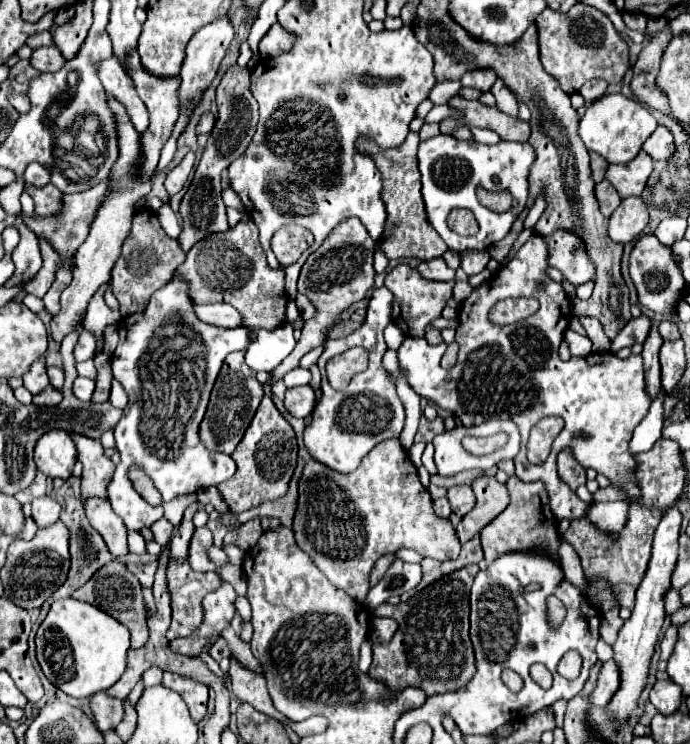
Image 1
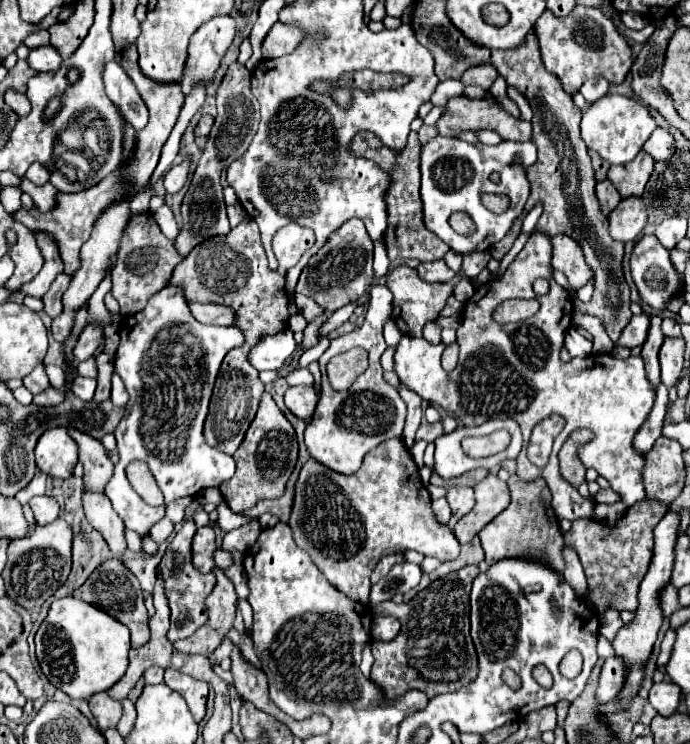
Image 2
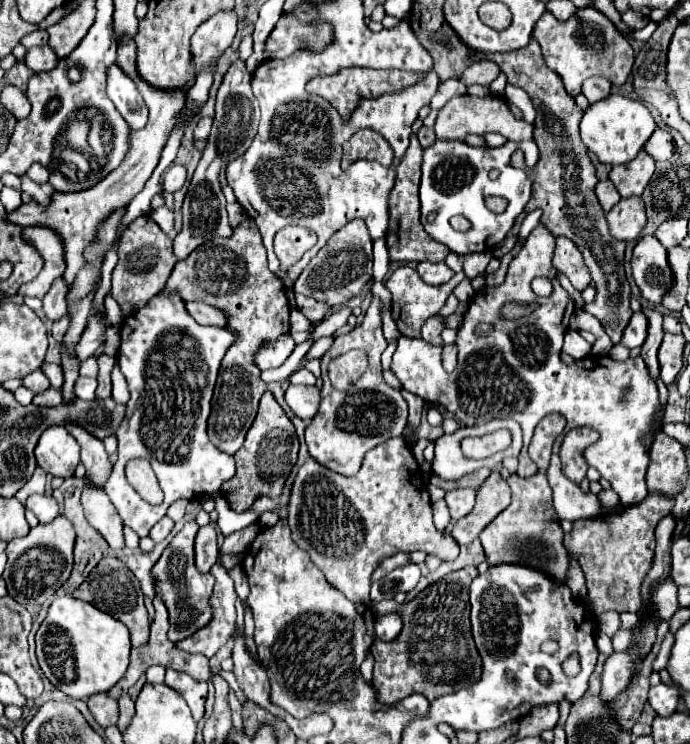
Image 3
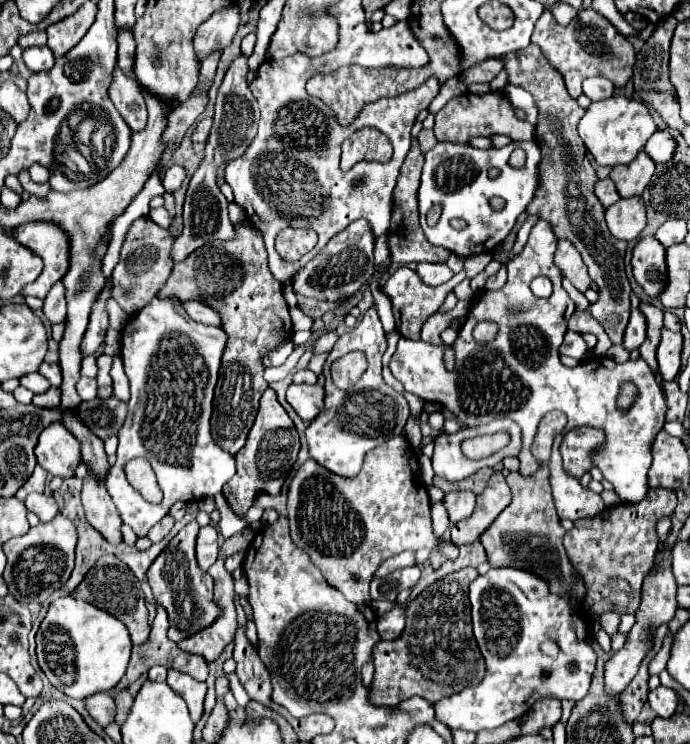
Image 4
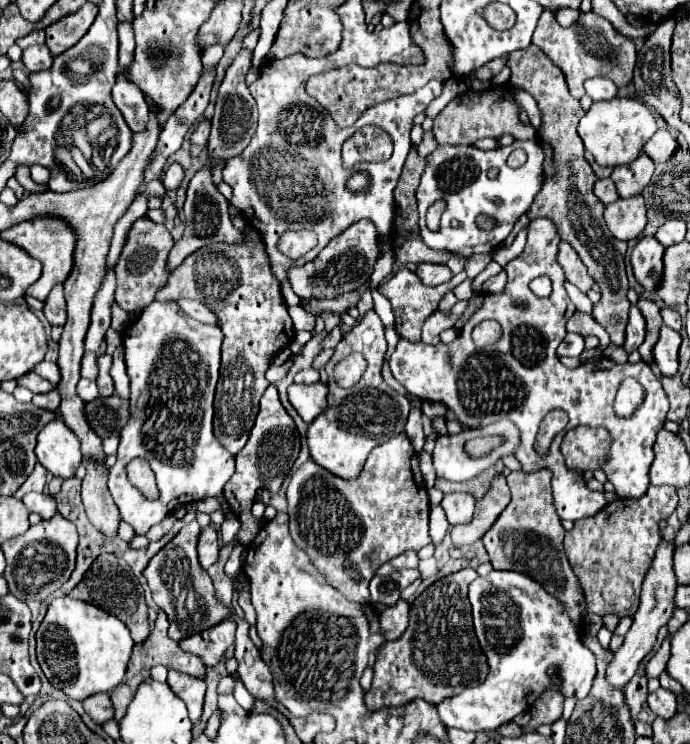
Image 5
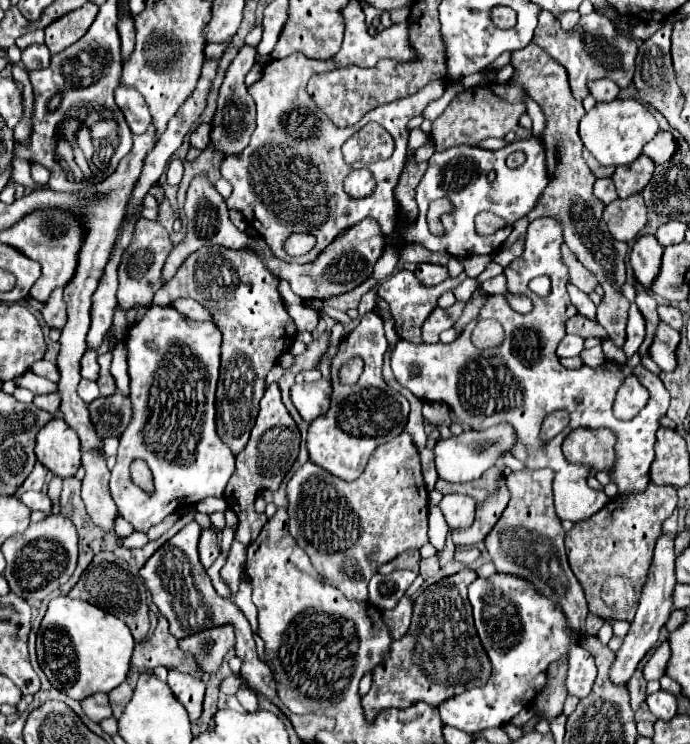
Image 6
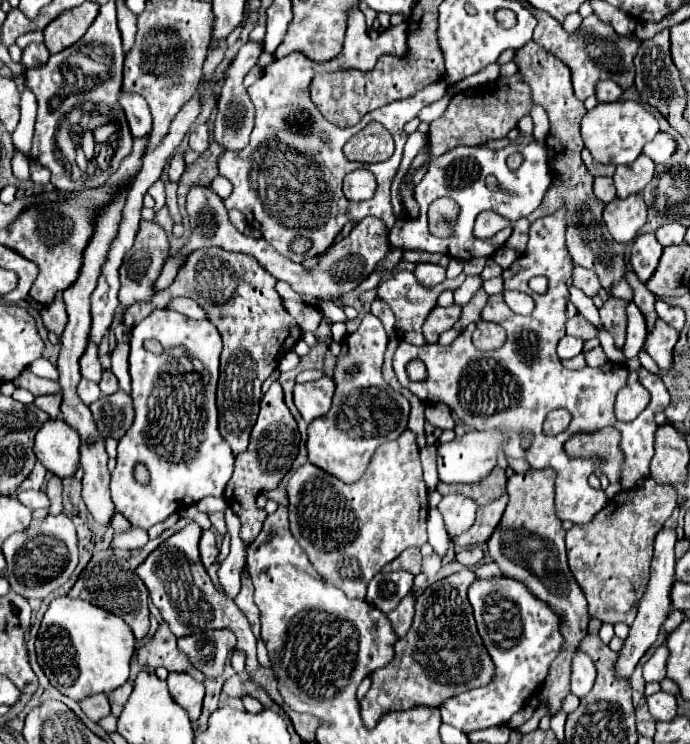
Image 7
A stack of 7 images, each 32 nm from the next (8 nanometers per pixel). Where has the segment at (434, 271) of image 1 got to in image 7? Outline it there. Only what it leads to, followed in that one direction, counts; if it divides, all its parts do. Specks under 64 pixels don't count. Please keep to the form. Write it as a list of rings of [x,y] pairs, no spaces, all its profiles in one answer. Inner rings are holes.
[[[416,264],[414,276],[422,286],[436,286],[446,280],[446,270],[436,264]]]

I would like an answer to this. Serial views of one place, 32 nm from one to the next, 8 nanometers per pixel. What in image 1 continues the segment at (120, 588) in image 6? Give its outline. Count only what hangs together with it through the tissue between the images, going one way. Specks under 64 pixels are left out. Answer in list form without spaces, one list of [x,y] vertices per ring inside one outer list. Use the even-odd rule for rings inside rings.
[[[112,560],[106,566],[102,566],[92,578],[90,582],[86,582],[86,586],[78,588],[72,594],[76,600],[84,600],[104,612],[108,612],[112,618],[116,618],[118,622],[122,622],[132,636],[132,648],[140,648],[146,640],[148,640],[148,626],[146,626],[146,606],[142,600],[142,586],[138,582],[138,578],[120,562],[120,560]]]

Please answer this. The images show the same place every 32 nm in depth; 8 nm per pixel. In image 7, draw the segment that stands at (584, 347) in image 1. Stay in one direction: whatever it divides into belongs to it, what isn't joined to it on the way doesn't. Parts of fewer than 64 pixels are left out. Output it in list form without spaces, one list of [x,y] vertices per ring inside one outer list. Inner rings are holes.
[[[564,336],[558,344],[558,356],[560,358],[574,358],[582,352],[582,346],[584,342],[580,338],[574,338],[574,336]]]

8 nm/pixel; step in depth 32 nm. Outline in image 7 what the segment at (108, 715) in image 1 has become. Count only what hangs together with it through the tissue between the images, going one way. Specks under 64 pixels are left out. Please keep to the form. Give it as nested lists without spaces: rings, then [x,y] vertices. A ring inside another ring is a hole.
[[[94,694],[94,696],[88,696],[88,698],[80,700],[80,708],[94,722],[98,722],[100,718],[110,714],[110,704],[108,704],[106,694]]]

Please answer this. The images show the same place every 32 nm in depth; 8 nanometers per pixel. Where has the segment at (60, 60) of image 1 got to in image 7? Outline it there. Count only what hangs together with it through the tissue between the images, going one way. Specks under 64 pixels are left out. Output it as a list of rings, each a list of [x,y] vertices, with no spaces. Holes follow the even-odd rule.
[[[28,44],[24,50],[22,50],[22,64],[26,68],[30,66],[36,66],[36,64],[42,64],[50,58],[50,52],[46,50],[44,44]]]

